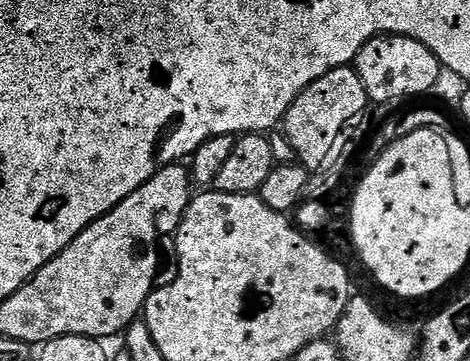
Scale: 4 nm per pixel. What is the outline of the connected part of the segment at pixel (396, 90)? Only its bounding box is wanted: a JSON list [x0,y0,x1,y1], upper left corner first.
[354,34,442,106]

